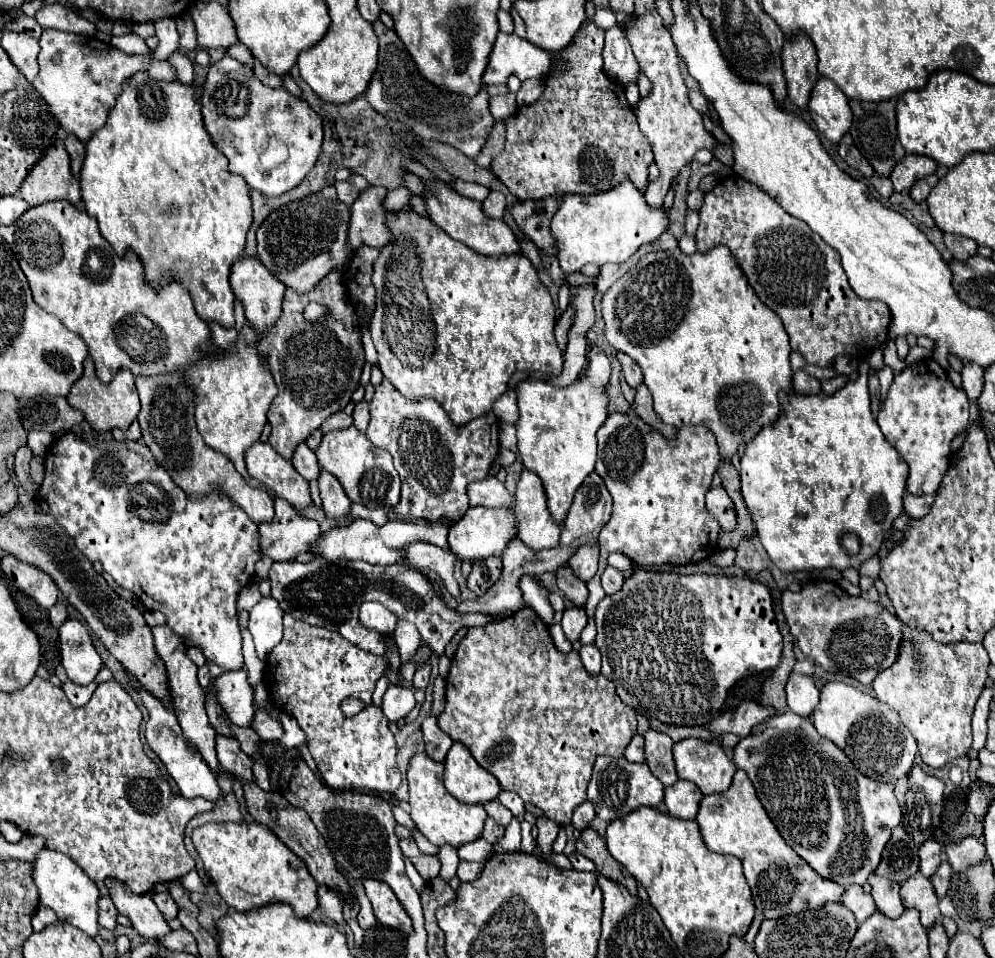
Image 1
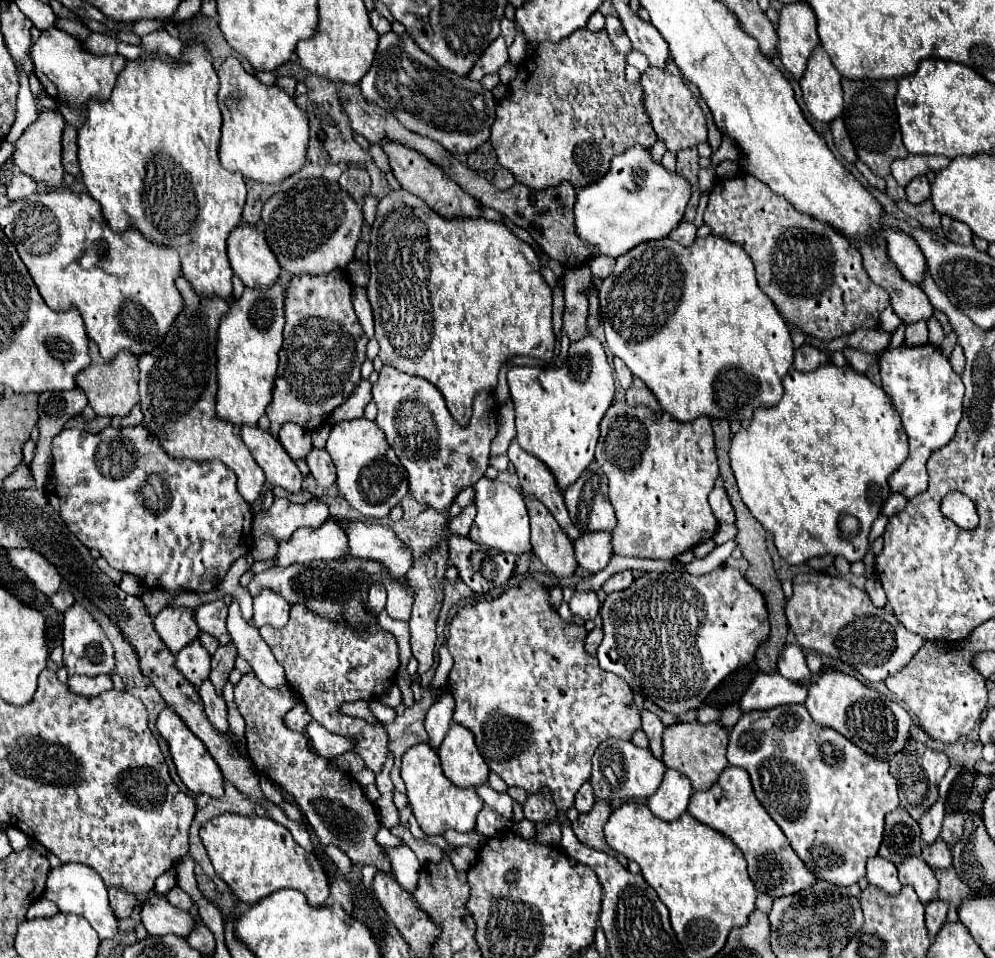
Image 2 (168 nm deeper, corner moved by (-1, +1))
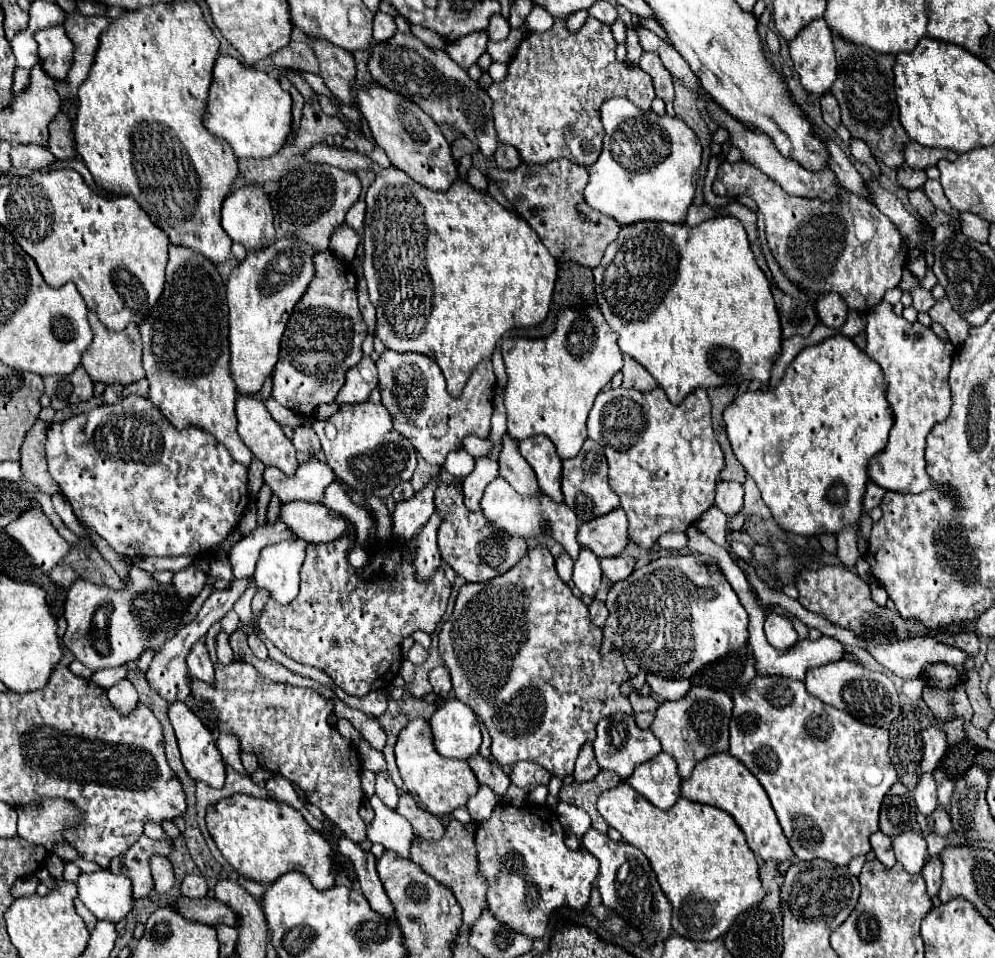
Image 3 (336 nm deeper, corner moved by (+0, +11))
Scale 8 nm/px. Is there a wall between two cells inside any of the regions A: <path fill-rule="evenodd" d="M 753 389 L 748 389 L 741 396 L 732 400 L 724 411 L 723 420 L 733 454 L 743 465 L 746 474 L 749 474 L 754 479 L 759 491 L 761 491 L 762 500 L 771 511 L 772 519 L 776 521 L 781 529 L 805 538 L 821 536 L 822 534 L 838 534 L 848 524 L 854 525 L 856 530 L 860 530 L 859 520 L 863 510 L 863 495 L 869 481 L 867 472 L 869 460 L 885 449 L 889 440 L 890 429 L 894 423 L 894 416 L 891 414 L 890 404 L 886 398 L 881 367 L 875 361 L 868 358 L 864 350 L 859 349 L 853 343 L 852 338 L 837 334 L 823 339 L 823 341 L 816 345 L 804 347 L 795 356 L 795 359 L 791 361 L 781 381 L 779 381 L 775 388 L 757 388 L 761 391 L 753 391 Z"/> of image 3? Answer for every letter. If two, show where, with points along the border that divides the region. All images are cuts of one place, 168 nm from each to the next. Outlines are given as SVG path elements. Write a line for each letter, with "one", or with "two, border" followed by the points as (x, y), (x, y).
A: one

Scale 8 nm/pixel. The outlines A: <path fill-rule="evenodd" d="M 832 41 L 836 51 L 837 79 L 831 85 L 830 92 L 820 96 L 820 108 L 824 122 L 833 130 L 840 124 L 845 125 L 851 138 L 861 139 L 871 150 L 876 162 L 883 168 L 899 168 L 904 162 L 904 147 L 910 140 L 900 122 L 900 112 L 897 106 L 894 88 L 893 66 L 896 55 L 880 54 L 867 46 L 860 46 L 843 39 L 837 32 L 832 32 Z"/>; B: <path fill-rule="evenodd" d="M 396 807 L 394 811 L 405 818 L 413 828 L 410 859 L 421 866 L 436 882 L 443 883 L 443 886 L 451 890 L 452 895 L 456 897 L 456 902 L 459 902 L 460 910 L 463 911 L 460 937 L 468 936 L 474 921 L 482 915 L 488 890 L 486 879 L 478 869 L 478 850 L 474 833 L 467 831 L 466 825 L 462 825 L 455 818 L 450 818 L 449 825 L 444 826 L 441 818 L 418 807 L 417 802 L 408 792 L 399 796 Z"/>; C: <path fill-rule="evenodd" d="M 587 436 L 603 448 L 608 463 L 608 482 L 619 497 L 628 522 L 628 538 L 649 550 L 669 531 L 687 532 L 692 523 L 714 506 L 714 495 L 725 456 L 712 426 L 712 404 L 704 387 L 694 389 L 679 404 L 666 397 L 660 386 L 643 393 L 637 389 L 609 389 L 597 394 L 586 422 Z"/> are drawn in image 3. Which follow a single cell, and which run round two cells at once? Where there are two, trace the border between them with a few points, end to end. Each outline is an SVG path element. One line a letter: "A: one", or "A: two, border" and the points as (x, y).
A: two, border (829, 92), (836, 98), (842, 123)
B: two, border (446, 826), (444, 832), (437, 840), (423, 838), (418, 835), (414, 836)
C: one

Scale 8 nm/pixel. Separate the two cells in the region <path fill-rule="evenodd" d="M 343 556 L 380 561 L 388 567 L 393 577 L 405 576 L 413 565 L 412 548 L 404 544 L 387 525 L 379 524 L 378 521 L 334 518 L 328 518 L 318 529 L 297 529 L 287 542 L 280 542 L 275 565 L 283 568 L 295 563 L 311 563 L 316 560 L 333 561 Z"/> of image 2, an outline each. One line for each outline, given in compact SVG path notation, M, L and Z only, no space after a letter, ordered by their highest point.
M328 518L318 529L297 529L287 542L280 542L275 565L283 568L316 560L333 561L345 556L348 548L346 529L338 519Z
M338 519L338 521L348 534L349 548L345 556L380 561L380 563L388 567L393 577L402 577L405 576L405 573L408 573L413 565L412 548L408 547L408 544L404 544L390 527L379 524L378 521L342 519Z

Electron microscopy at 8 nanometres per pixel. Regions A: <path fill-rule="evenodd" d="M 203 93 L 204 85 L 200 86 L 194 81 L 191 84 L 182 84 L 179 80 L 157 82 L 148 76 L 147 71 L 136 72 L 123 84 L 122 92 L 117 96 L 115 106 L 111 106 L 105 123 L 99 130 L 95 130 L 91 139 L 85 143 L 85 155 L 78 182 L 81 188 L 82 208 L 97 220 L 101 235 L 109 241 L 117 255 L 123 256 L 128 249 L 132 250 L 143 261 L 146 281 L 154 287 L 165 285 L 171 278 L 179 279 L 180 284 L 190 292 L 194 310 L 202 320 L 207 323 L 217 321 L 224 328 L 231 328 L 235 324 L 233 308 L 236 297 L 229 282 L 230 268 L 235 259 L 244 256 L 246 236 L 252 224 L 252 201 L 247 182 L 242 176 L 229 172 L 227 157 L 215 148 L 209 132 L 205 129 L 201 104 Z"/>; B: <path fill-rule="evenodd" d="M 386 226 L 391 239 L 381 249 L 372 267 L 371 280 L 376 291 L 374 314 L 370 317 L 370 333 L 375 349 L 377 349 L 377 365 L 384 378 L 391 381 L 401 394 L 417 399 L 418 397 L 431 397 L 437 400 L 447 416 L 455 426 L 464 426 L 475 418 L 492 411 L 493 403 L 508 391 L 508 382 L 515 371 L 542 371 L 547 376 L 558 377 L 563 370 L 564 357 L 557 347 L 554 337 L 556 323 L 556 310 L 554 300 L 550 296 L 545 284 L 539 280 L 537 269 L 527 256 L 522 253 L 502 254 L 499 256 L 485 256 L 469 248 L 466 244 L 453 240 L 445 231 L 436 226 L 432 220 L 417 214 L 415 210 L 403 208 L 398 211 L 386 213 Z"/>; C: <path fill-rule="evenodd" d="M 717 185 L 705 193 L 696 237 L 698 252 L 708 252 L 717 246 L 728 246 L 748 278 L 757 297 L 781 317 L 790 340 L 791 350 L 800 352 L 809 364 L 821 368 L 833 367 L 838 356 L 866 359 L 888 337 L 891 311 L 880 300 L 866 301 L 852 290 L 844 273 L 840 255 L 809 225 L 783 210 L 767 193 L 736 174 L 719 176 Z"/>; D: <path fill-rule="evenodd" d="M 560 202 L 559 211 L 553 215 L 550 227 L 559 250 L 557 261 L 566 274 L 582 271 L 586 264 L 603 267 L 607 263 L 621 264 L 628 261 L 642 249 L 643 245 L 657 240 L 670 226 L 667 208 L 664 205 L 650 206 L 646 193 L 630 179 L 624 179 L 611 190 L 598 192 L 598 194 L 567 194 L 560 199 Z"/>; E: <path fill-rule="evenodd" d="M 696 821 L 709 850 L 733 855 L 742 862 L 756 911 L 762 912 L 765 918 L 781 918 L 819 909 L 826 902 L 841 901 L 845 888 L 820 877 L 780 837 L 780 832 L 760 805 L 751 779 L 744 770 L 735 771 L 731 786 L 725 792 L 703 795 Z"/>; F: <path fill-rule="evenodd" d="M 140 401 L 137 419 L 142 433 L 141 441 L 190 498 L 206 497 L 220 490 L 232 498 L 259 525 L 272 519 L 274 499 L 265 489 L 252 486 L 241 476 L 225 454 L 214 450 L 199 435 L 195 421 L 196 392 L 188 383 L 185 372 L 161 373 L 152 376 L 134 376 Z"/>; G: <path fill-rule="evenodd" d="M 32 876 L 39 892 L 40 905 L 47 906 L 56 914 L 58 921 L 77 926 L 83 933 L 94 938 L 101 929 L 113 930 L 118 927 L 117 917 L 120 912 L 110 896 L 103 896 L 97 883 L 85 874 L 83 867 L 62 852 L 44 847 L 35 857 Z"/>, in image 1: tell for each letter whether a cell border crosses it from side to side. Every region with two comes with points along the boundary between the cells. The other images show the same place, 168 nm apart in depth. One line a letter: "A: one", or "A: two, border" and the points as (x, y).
A: one
B: one
C: one
D: one
E: one
F: one
G: two, border (102, 895), (97, 901), (97, 921), (102, 928)

